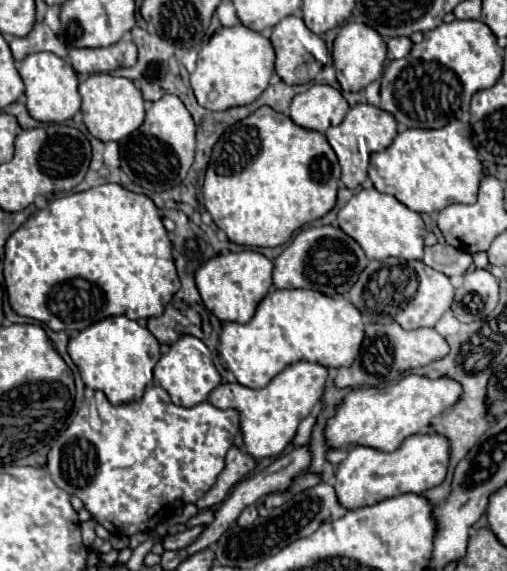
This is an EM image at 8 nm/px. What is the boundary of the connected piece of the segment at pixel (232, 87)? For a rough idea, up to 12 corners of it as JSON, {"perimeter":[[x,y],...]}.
{"perimeter":[[242,24],[218,28],[190,84],[206,110],[252,104],[274,48]]}

